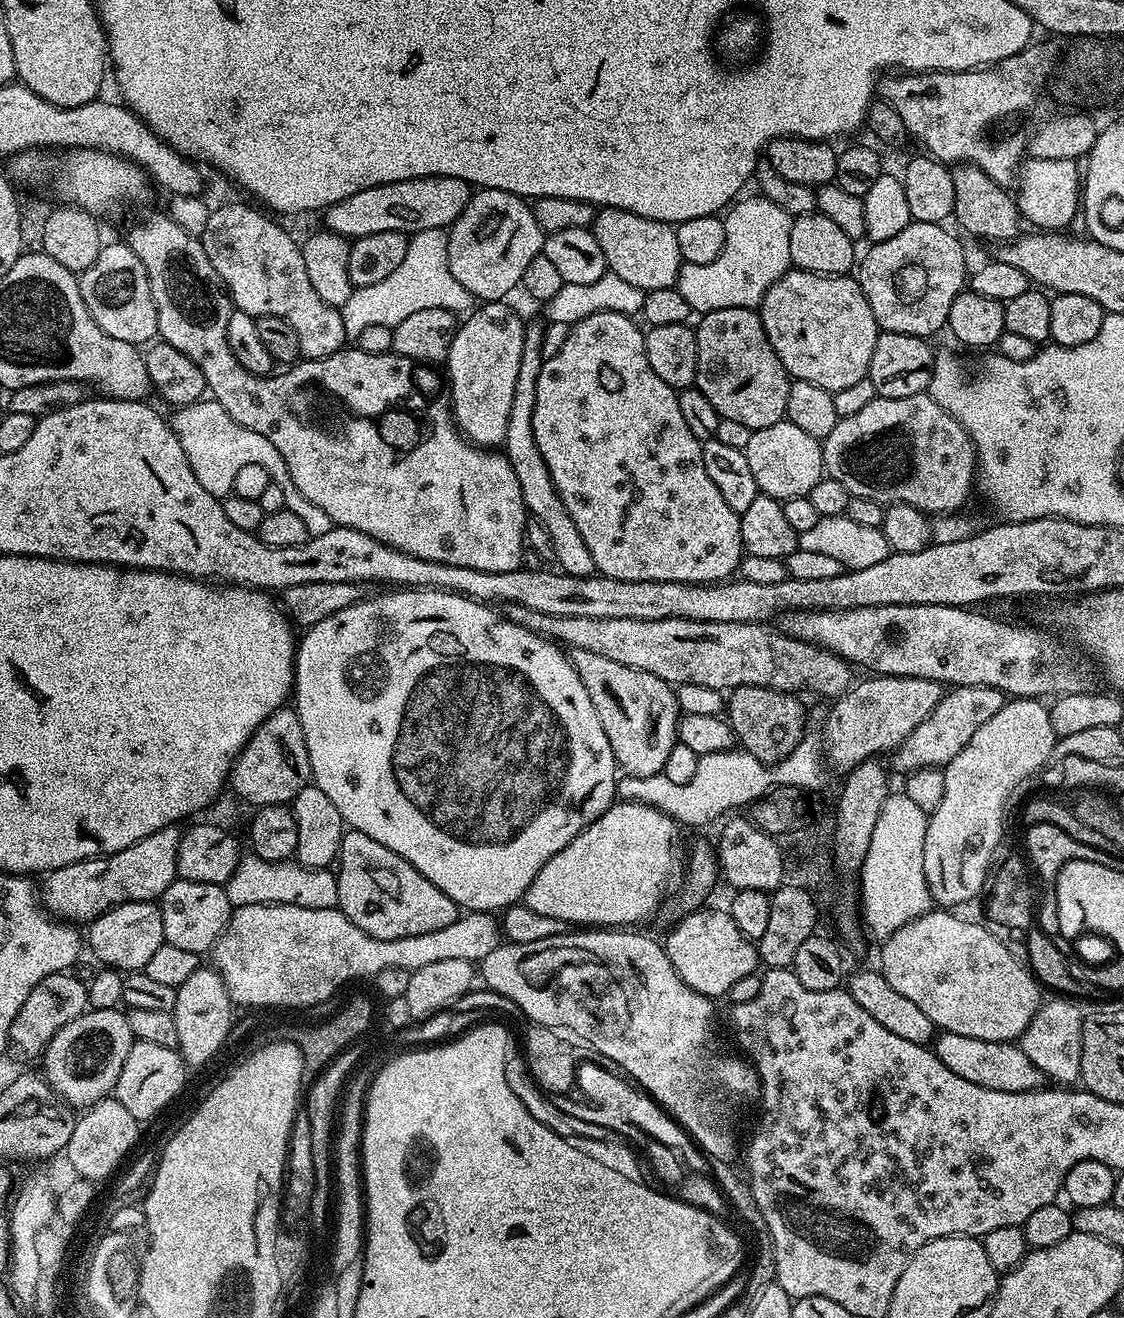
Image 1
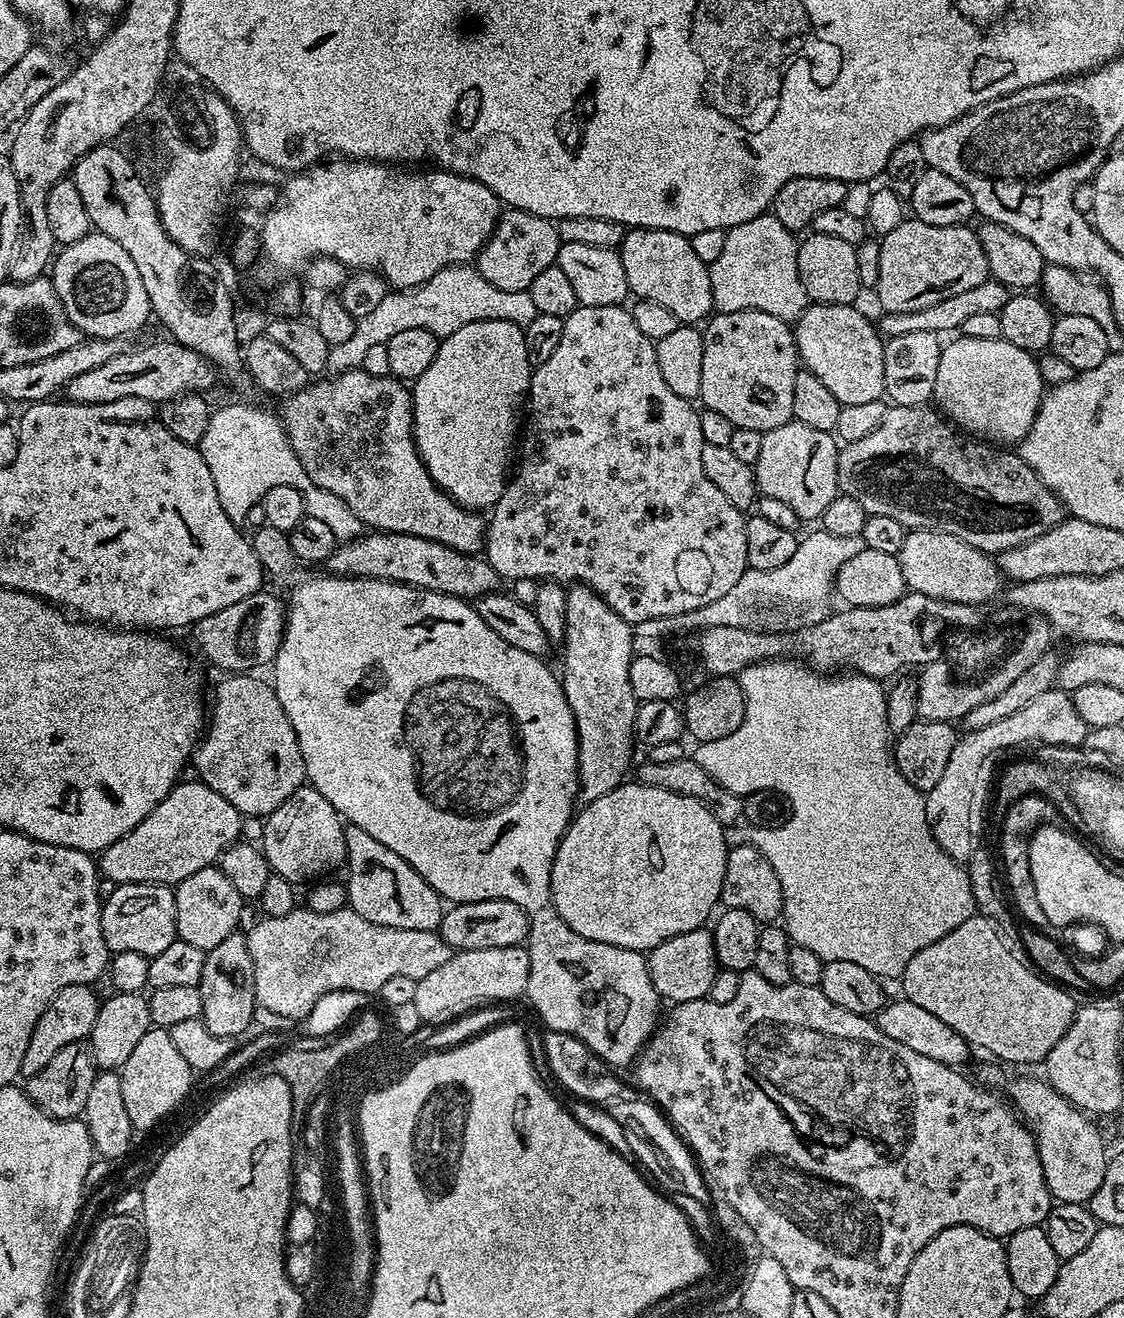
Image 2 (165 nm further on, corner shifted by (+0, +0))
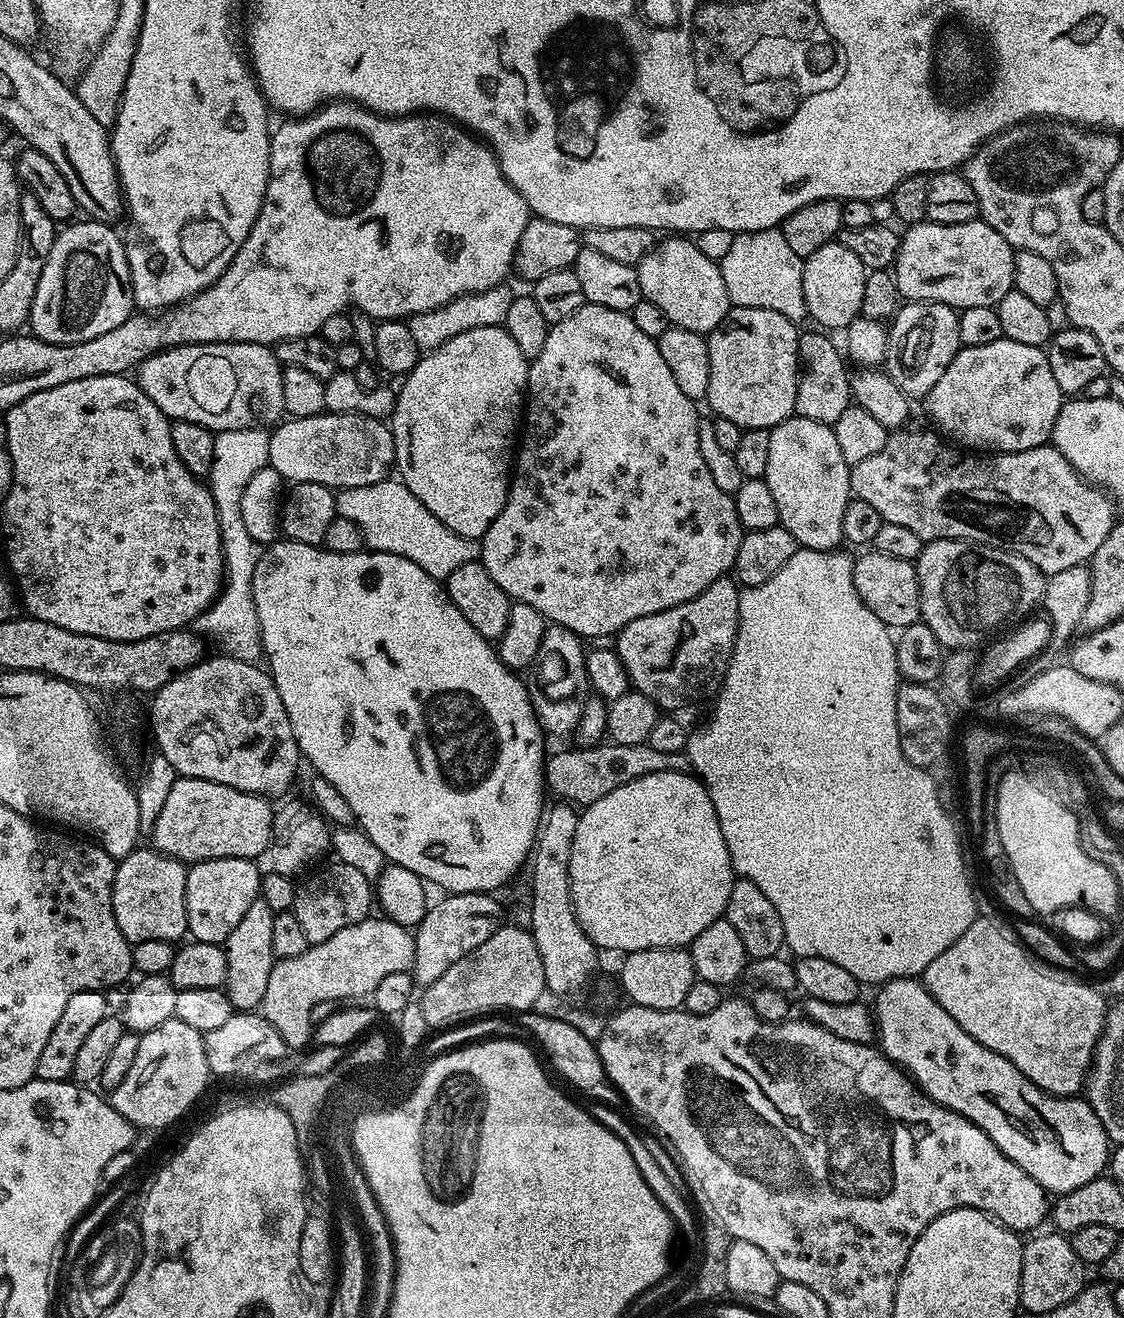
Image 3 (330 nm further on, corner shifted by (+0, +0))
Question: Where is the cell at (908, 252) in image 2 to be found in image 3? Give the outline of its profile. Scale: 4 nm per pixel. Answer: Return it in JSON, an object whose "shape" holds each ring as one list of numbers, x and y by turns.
{"shape":[[979,218,961,224,934,224,921,222,907,225,900,237,900,249,896,255,894,273,896,288,908,302,949,304,957,310,970,306,990,306,995,308,1006,294,1014,288,1014,258,1016,252,994,226]]}

